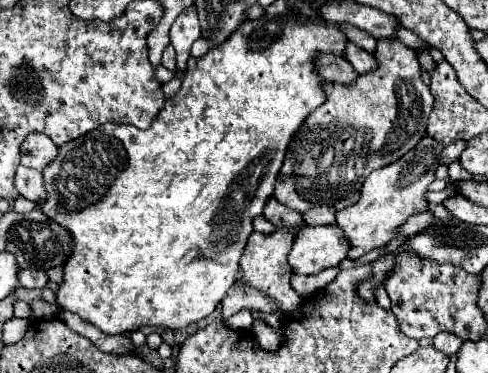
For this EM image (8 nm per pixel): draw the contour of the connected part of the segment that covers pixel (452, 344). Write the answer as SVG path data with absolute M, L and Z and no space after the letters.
M441 332L439 336L433 338L433 346L447 356L453 356L461 344L463 344L463 340L459 340L455 334L447 334L447 332Z

